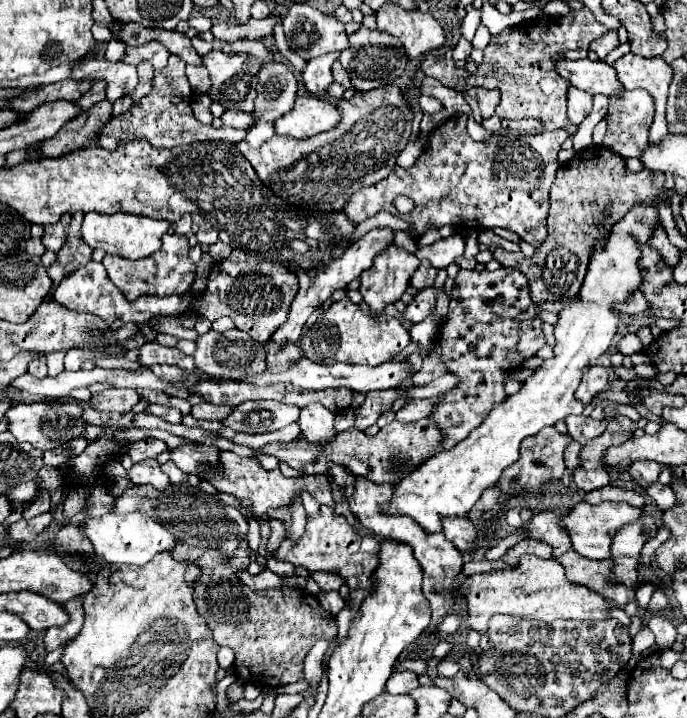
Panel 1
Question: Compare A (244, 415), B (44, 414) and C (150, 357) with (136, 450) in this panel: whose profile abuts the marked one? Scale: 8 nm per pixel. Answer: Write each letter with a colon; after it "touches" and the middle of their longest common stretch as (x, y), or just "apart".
A: apart
B: apart
C: apart

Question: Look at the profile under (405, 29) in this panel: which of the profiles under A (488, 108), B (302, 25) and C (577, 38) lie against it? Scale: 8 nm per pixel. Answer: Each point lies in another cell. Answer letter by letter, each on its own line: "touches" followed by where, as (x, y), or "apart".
A: apart
B: apart
C: touches (426, 54)

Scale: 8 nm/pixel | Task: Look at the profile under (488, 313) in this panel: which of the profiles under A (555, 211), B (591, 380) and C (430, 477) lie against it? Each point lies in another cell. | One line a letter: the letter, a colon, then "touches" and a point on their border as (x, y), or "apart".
A: touches (526, 279)
B: apart
C: touches (475, 427)

